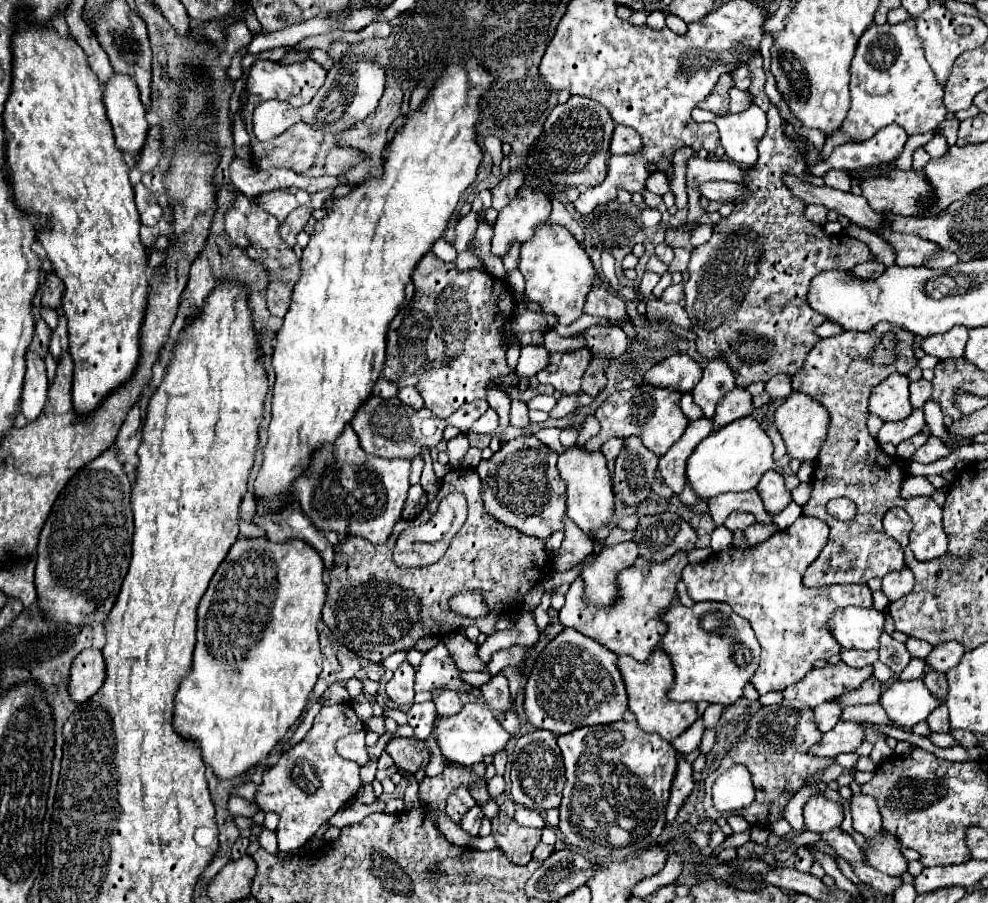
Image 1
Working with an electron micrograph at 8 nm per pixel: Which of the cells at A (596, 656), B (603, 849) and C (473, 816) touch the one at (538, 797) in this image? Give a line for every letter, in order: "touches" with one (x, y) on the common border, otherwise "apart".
A: touches (545, 729)
B: touches (564, 770)
C: apart

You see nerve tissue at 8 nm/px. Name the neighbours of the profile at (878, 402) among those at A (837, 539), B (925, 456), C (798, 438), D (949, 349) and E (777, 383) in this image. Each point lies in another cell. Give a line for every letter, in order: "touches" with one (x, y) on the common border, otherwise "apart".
A: touches (876, 385)
B: apart
C: apart
D: apart
E: apart

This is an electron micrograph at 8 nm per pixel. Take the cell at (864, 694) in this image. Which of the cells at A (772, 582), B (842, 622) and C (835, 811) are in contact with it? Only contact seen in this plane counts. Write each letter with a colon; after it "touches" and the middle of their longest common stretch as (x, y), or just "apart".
A: apart
B: apart
C: apart

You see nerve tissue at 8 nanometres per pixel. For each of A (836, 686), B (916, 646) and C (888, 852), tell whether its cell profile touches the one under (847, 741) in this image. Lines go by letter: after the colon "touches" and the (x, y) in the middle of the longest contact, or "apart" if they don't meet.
A: apart
B: apart
C: apart

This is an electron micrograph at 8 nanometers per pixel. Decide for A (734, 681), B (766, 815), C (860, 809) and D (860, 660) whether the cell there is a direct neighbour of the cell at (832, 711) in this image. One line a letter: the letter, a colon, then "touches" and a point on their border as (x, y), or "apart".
A: apart
B: touches (815, 722)
C: apart
D: apart

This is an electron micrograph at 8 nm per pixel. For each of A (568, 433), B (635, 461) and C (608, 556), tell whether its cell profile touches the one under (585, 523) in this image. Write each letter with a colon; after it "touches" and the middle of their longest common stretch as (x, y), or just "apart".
A: touches (570, 447)
B: touches (613, 488)
C: apart

